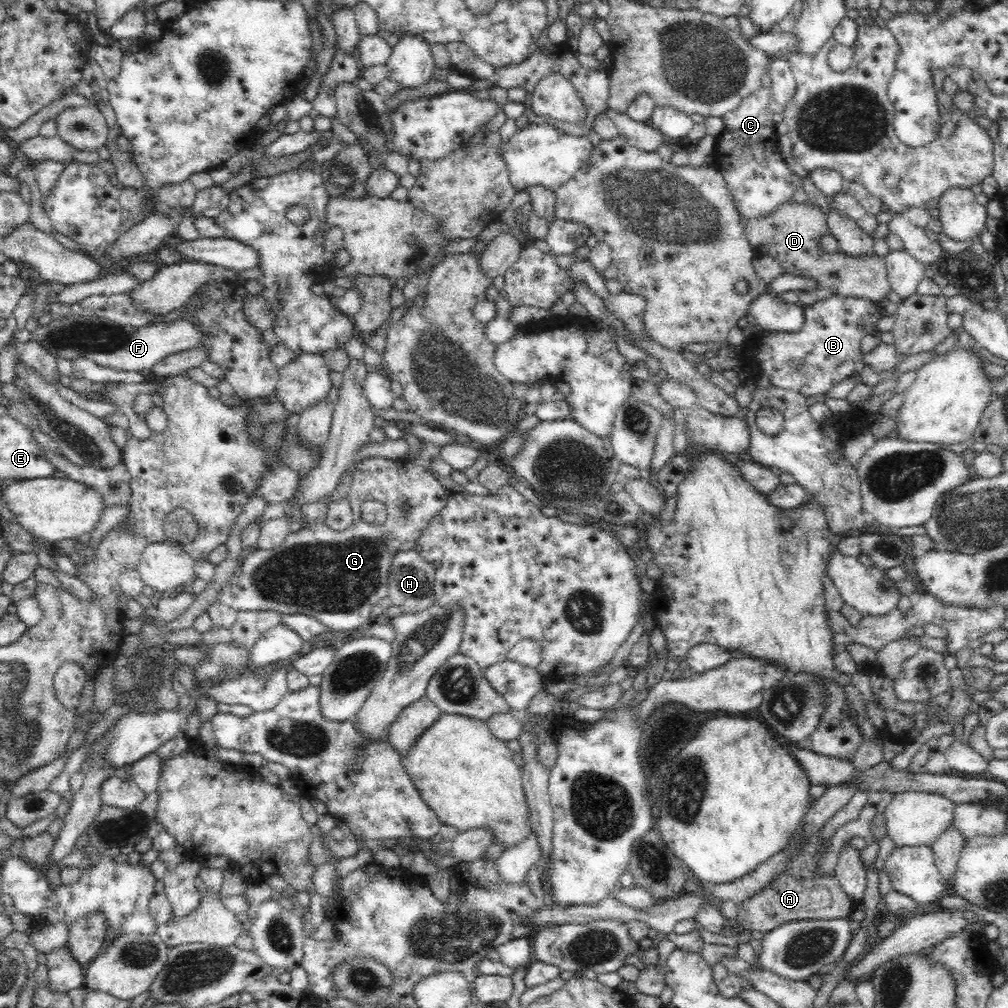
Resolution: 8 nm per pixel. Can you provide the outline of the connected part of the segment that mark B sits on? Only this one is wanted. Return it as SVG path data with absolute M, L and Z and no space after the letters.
M834 294L818 300L814 304L802 305L804 324L802 328L792 333L762 330L758 335L746 338L738 347L740 350L750 350L750 360L757 364L761 374L765 374L772 385L778 388L802 393L805 397L826 394L842 380L856 375L865 366L860 341L867 334L877 331L876 322L880 320L882 312L876 302L863 296L836 296Z

